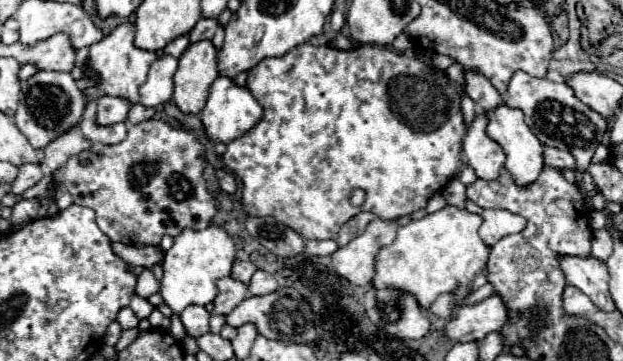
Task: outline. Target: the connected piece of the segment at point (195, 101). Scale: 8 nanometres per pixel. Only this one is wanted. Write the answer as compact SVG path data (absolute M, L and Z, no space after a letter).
M198 41L190 45L178 59L178 71L174 75L172 103L182 113L198 115L206 103L208 87L218 77L216 47L212 41Z

